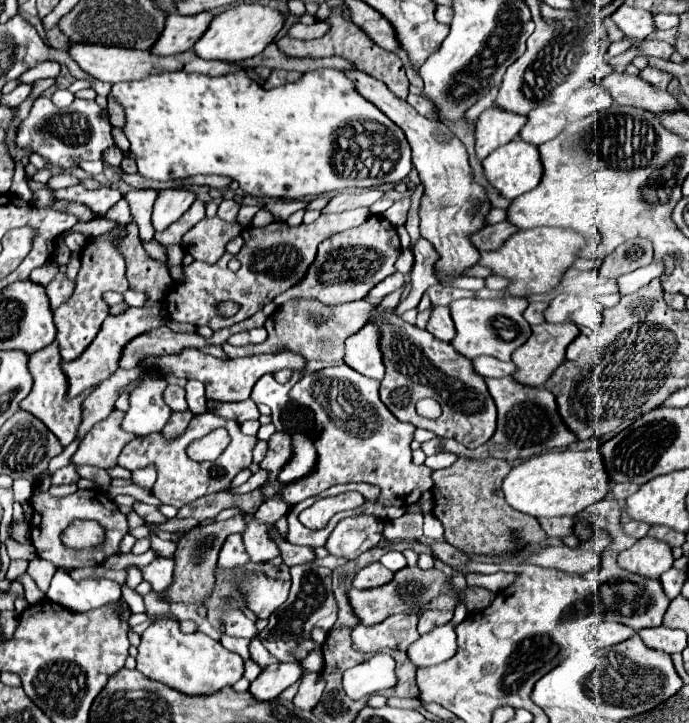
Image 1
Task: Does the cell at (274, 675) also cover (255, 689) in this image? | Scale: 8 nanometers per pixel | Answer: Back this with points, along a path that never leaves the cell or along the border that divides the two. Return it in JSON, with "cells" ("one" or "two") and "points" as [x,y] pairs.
{"cells":"one","points":[[264,684]]}

